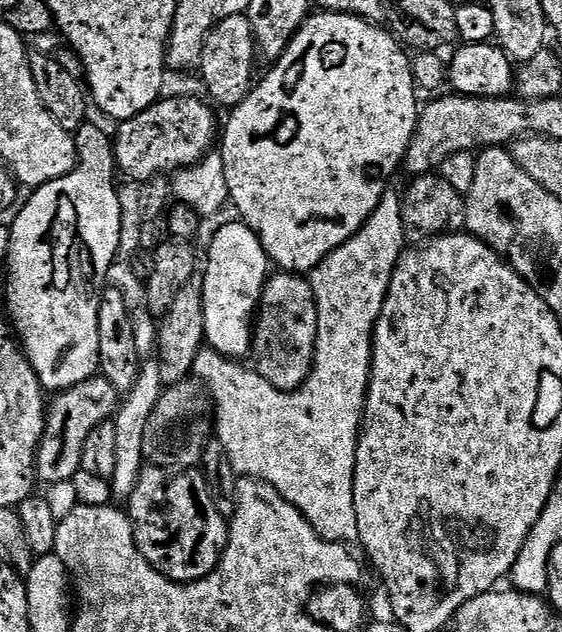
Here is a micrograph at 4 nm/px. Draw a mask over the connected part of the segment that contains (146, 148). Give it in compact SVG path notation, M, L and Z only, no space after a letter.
M162 97L152 107L140 111L140 115L121 122L112 137L117 172L132 181L152 181L159 175L174 175L203 161L220 137L220 117L218 121L213 111L200 98Z

